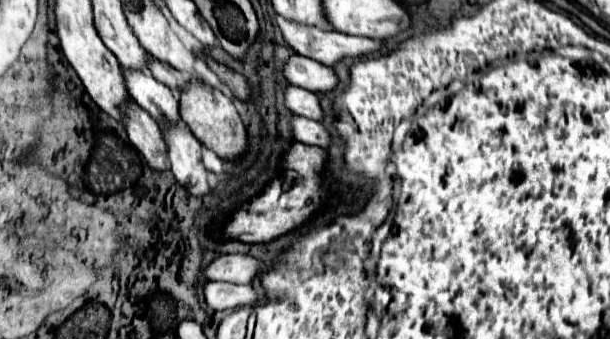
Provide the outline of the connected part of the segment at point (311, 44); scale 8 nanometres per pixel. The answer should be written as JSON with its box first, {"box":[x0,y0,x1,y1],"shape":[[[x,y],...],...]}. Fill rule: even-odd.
{"box":[275,16,383,66],"shape":[[[275,16],[275,22],[279,30],[283,32],[287,44],[307,58],[315,58],[317,62],[323,62],[327,66],[333,66],[345,58],[359,58],[367,56],[371,52],[379,52],[383,48],[383,42],[361,38],[361,36],[349,36],[335,30],[321,30],[321,28],[307,28],[299,24],[291,24],[283,20],[281,16]]]}

